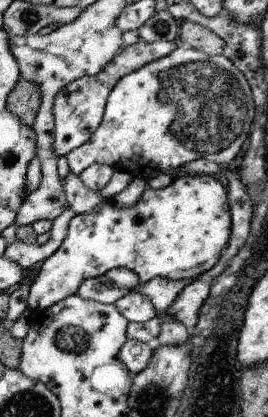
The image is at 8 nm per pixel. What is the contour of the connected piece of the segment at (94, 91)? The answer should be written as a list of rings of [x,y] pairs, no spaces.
[[[137,41],[125,48],[105,65],[101,72],[95,73],[93,76],[83,77],[76,81],[71,81],[64,86],[54,98],[53,116],[54,116],[54,151],[56,157],[68,155],[72,150],[79,148],[85,144],[91,135],[97,130],[104,115],[104,108],[107,97],[113,87],[123,76],[131,74],[133,71],[139,70],[147,63],[159,60],[173,52],[177,48],[178,42],[155,41],[154,43],[146,43],[145,41]]]

